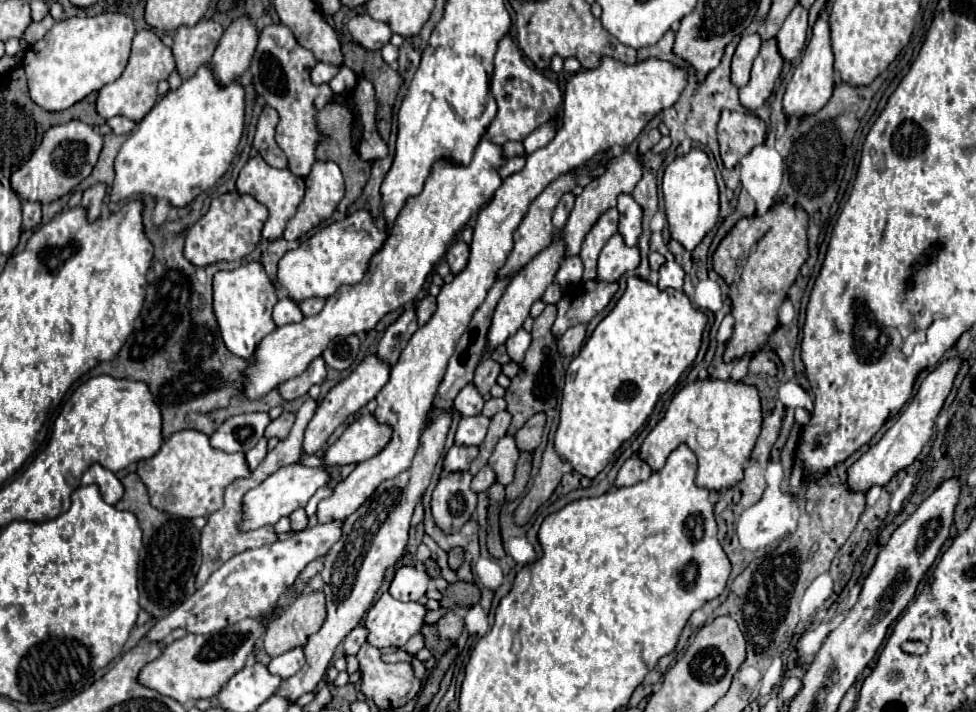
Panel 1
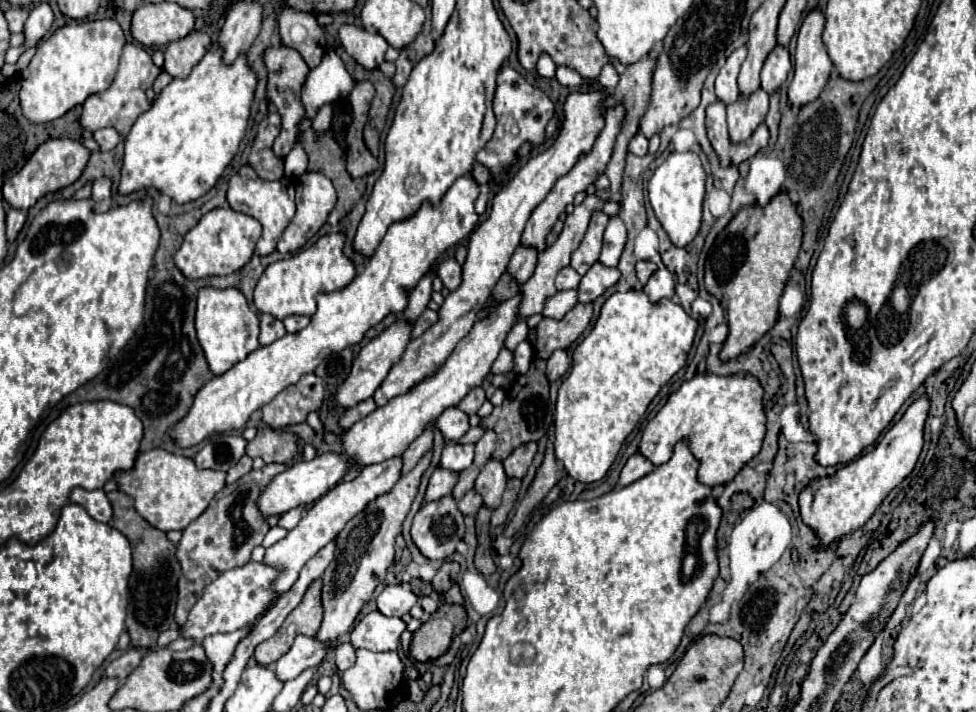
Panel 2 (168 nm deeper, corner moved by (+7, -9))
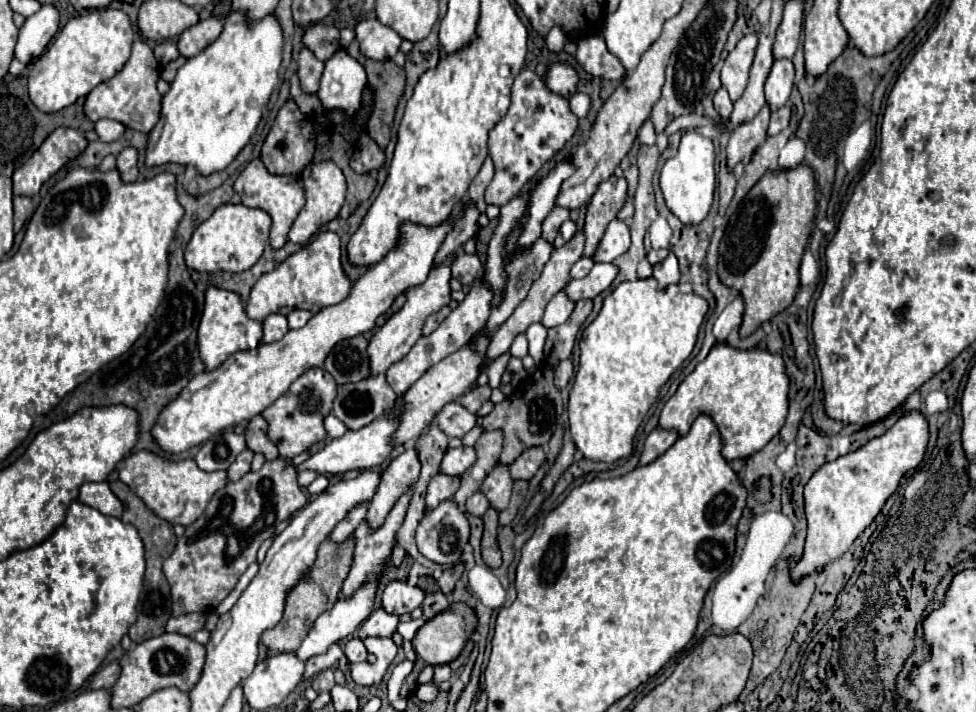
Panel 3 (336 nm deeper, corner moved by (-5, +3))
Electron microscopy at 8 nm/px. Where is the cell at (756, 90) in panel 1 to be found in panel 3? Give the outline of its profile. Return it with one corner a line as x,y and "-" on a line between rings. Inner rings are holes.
765,104
761,108
761,112
757,112
757,116
753,120
749,120
749,124
737,124
737,128
731,132
729,146
727,146
729,168
735,168
745,158
747,152
755,150
765,140
769,116
771,116
771,110

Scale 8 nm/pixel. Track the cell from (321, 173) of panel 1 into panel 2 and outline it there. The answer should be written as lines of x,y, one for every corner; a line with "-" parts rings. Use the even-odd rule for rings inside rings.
305,172
305,174
301,174
297,178
297,182
295,182
295,192
297,192
297,196
295,196
297,212
295,212
293,220
289,222
289,226
285,228
283,236
279,238
277,250
281,254
293,254
293,252
301,250
305,246
305,242
309,238
313,238
319,232
319,228
327,222
327,216
333,210
335,200
337,200
335,198
335,188
333,188
331,180
325,174
321,174
321,172

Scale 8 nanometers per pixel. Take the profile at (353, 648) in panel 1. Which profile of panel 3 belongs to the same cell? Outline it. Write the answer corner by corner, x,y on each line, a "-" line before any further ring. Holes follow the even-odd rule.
351,638
347,644
345,644
345,656
349,662
363,662
367,658
367,650
365,650
365,644
361,638

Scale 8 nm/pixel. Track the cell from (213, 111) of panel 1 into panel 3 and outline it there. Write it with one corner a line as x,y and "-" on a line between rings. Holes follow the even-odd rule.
231,12
221,36
201,54
189,58
169,84
169,92
161,100
159,122
149,132
145,166
173,162
193,166
201,176
225,170
261,120
261,110
251,106
251,100
269,100
279,80
281,48
283,34
273,14
247,26
241,12

